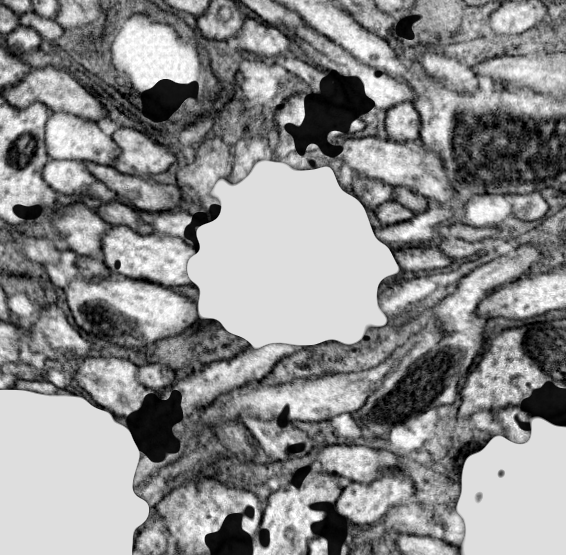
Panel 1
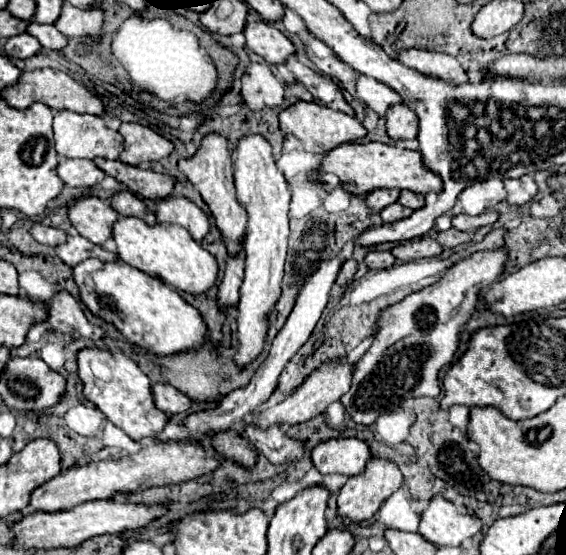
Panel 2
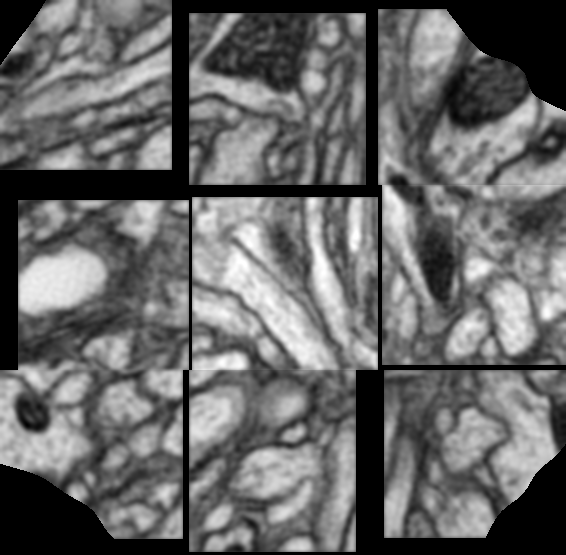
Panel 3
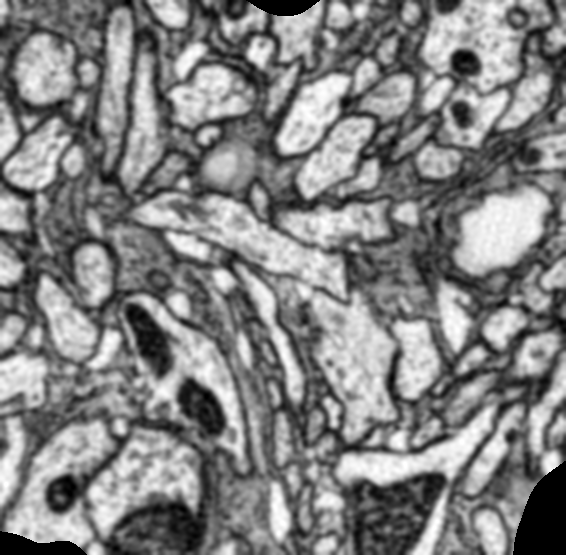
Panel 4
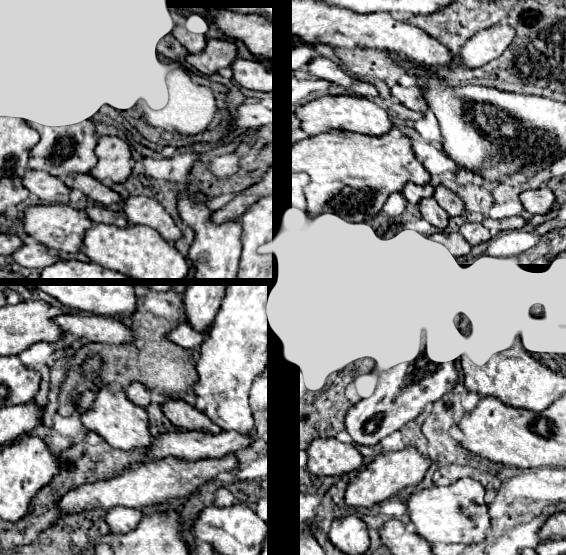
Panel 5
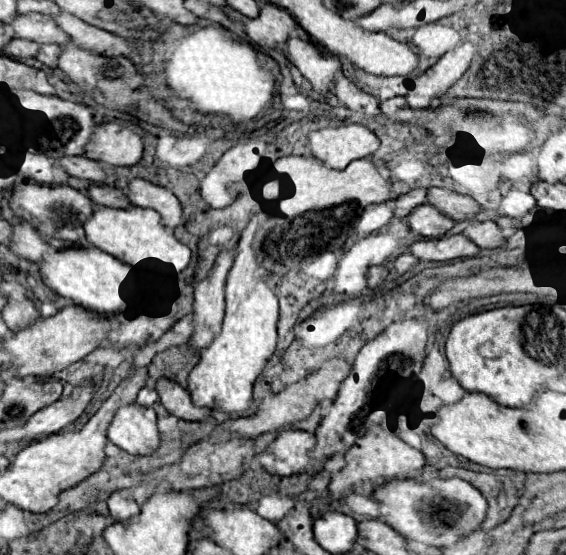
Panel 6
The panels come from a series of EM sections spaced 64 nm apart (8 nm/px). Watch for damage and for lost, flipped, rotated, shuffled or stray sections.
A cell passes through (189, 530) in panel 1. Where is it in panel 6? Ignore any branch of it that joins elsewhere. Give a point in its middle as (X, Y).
(252, 537)

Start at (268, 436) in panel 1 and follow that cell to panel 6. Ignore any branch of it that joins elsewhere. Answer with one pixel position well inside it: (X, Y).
(223, 379)

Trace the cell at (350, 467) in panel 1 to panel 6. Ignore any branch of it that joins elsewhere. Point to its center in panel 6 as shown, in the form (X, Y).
(288, 454)

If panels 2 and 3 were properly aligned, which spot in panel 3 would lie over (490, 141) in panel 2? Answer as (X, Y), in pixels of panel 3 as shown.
(270, 43)

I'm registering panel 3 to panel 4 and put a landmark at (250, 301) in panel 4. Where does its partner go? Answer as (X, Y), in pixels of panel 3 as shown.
(331, 284)

